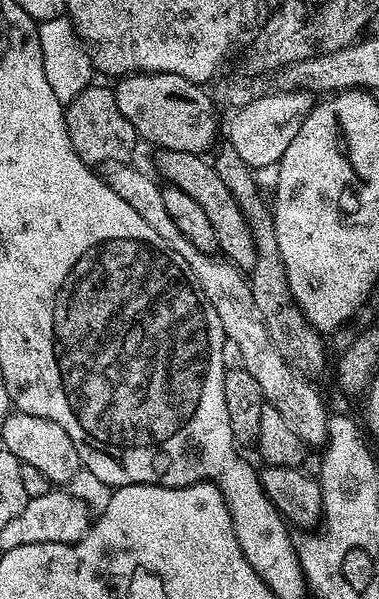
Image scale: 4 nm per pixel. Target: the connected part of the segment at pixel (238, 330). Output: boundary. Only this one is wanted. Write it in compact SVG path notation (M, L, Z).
M131 163L110 166L105 173L107 185L117 191L117 195L121 195L121 199L125 199L125 203L129 203L129 207L133 207L133 211L137 211L137 215L141 215L141 219L145 219L149 227L153 227L154 233L161 235L161 239L165 239L165 243L169 243L169 247L173 247L173 251L177 251L177 255L185 259L185 263L189 263L189 271L193 271L205 299L212 305L213 311L217 311L217 319L221 319L224 338L235 340L237 347L241 347L243 369L249 371L253 379L257 379L264 402L281 411L281 419L285 419L285 423L296 432L297 439L301 439L304 445L326 446L329 416L327 405L323 402L322 395L311 386L314 384L308 378L299 376L293 367L289 367L289 363L285 363L285 359L281 357L281 351L273 347L269 331L265 331L265 323L253 303L248 274L222 256L193 247L193 243L189 243L189 239L181 235L177 223L173 223L169 211L165 211L160 182L150 172L142 173L133 166Z

